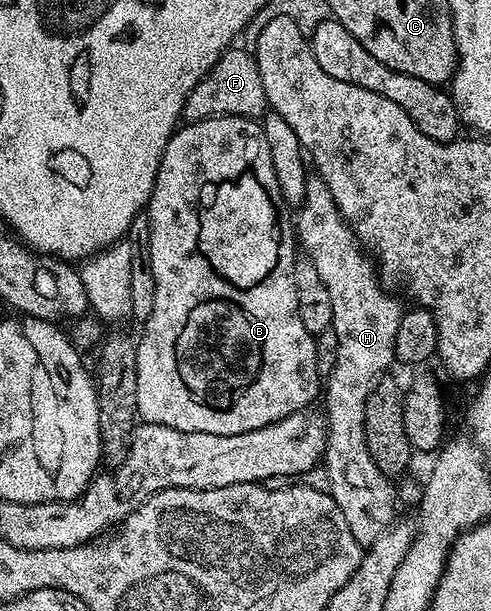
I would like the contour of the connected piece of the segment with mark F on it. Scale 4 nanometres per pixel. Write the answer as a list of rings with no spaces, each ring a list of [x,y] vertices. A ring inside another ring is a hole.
[[[230,46],[223,52],[219,61],[191,89],[187,101],[181,110],[181,118],[185,123],[194,123],[200,119],[208,119],[210,115],[234,115],[254,121],[260,120],[267,108],[267,93],[263,89],[263,77],[259,77],[259,65],[256,58],[240,46]]]

